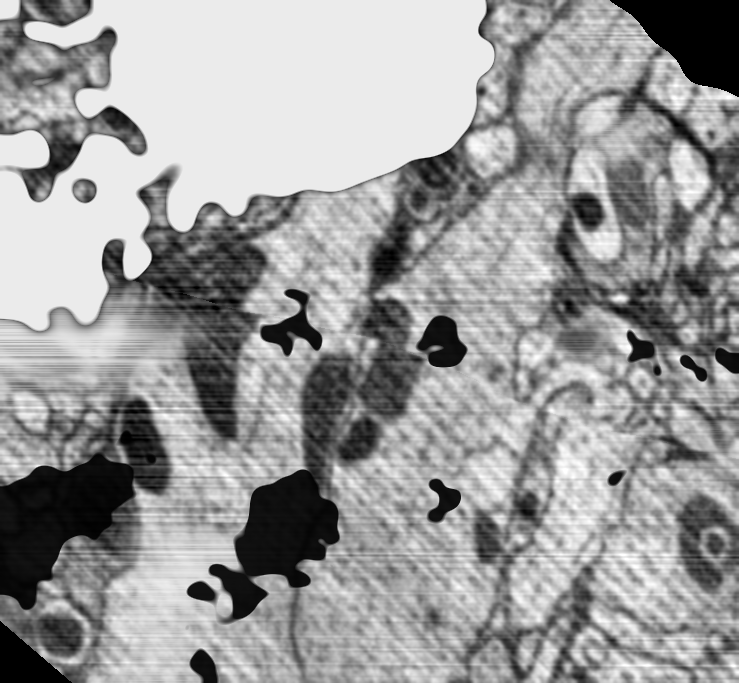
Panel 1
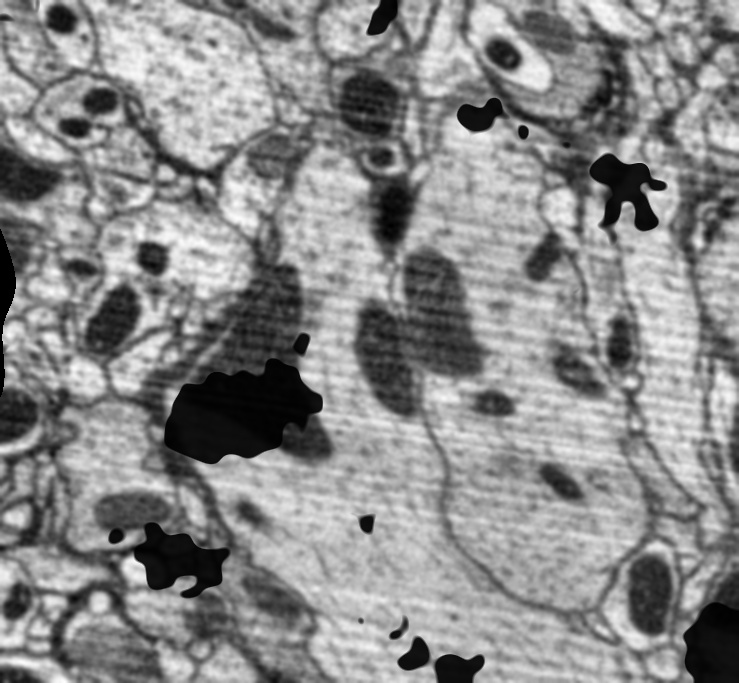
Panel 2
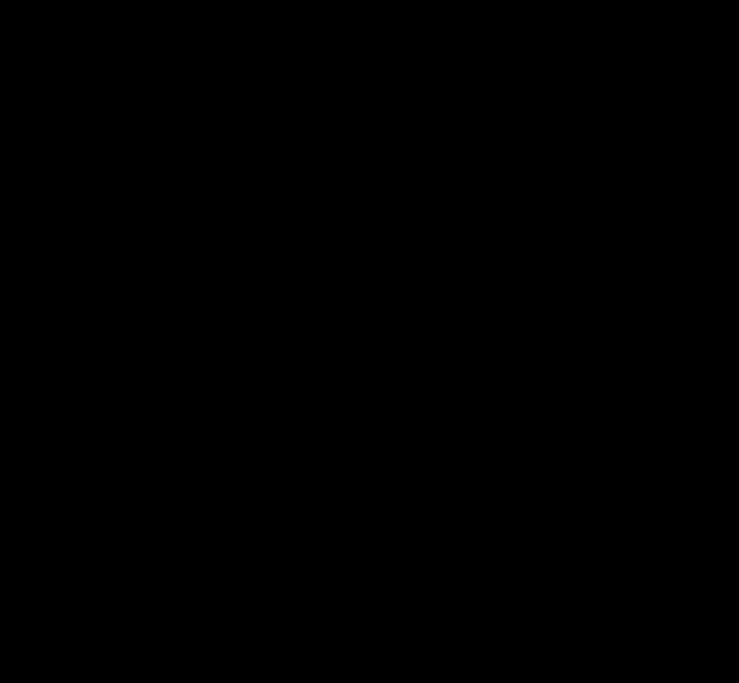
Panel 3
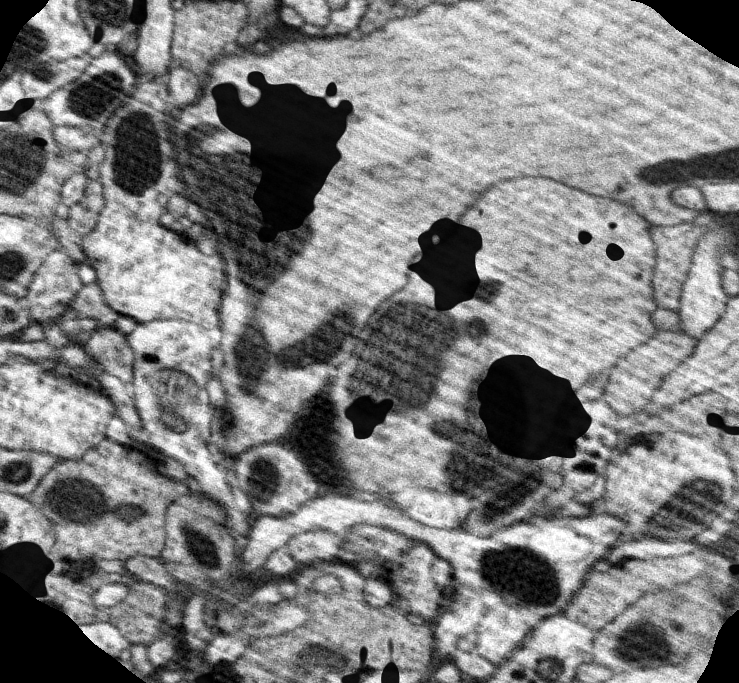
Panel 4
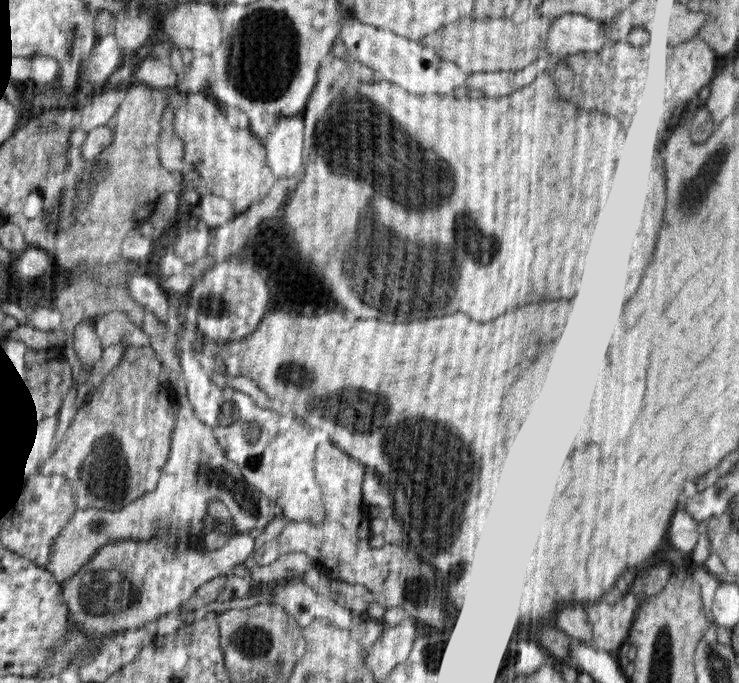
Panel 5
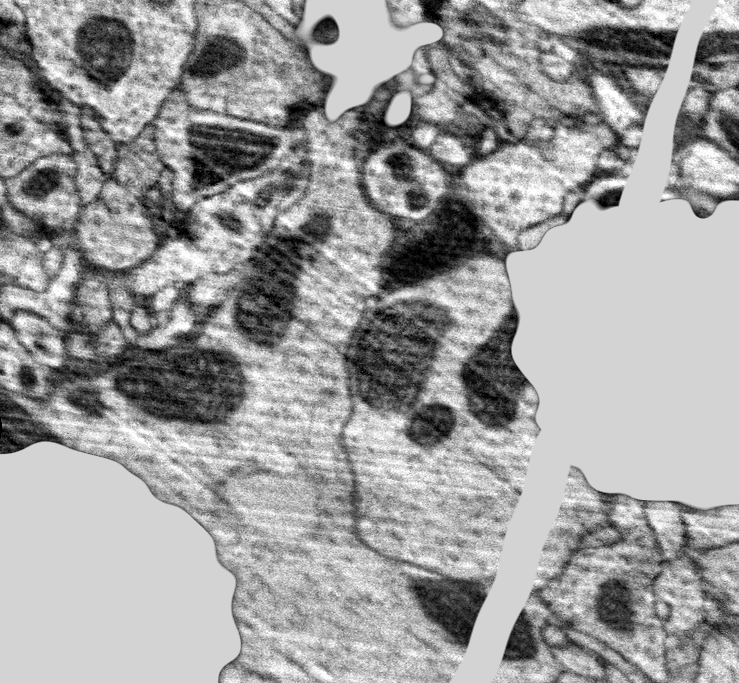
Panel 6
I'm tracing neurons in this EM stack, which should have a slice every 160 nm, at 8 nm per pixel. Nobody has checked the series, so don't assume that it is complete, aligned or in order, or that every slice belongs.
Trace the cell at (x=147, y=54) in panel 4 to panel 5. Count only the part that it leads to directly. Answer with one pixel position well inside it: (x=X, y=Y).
(x=602, y=668)

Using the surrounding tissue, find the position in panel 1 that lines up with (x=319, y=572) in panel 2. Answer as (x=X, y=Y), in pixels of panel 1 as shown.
(x=155, y=507)

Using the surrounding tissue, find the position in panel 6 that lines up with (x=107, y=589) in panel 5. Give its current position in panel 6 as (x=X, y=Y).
(x=106, y=56)

